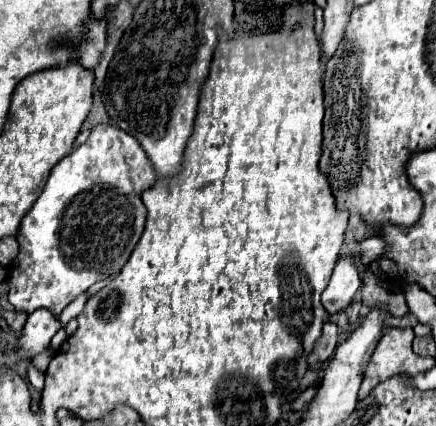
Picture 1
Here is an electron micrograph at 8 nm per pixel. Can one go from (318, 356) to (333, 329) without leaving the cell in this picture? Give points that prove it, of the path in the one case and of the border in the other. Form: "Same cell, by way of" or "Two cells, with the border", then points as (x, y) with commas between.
Same cell, by way of (320, 351)

